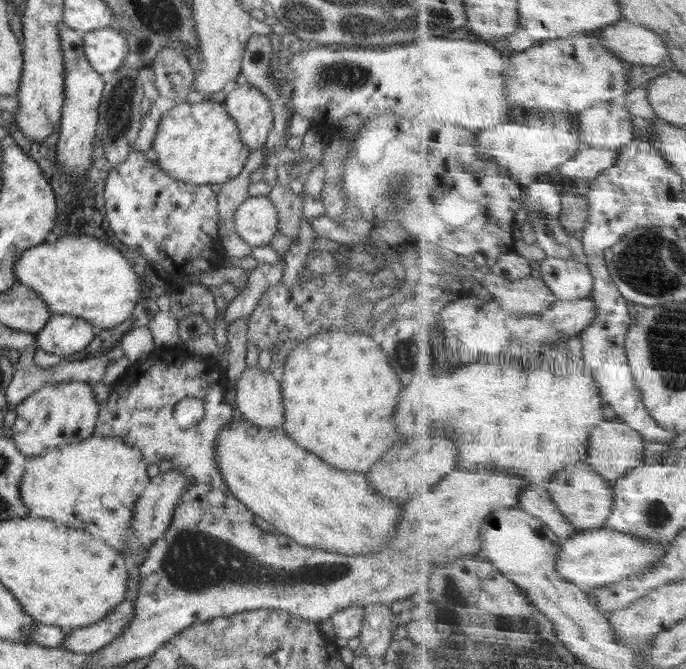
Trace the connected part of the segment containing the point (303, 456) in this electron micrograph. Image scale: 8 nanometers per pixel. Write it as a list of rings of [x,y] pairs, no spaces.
[[[242,420],[241,422],[233,421],[232,426],[226,426],[226,428],[218,434],[218,440],[215,442],[215,461],[217,462],[221,477],[224,479],[225,486],[232,492],[232,496],[235,496],[242,504],[245,504],[252,514],[260,516],[260,518],[273,524],[276,532],[289,536],[298,544],[304,546],[326,549],[328,552],[344,553],[350,556],[376,553],[380,548],[384,548],[384,544],[388,544],[388,536],[392,536],[392,528],[396,526],[396,520],[400,520],[400,506],[394,506],[394,504],[390,504],[388,500],[376,496],[376,492],[372,492],[372,488],[370,488],[370,484],[368,484],[369,480],[367,476],[364,476],[362,473],[338,469],[324,462],[324,460],[308,452],[305,448],[298,446],[296,441],[289,438],[281,428],[264,430],[264,428],[258,428],[246,420]]]

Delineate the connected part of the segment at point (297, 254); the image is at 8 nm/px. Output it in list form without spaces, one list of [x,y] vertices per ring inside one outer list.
[[[305,217],[300,218],[298,236],[289,246],[288,251],[283,255],[286,267],[283,269],[284,274],[280,281],[288,285],[288,287],[294,285],[296,282],[300,268],[304,268],[307,265],[307,255],[317,235],[308,219]]]

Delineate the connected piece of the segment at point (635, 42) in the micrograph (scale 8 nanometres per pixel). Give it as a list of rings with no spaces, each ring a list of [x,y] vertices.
[[[622,20],[596,31],[609,50],[634,65],[659,66],[670,58],[668,44],[650,28]]]

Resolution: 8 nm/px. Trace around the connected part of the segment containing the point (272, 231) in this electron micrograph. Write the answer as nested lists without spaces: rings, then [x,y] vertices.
[[[268,196],[248,197],[234,215],[235,231],[251,247],[266,246],[279,232],[277,210]]]

